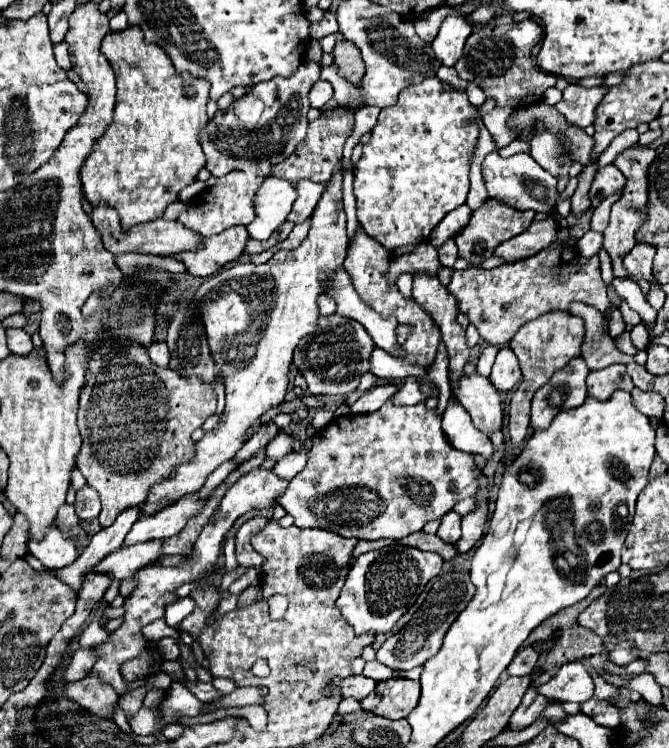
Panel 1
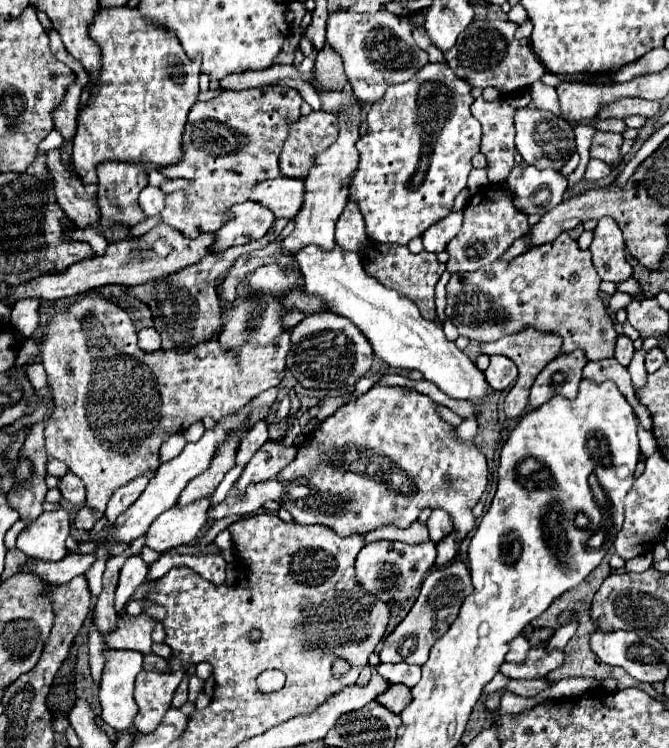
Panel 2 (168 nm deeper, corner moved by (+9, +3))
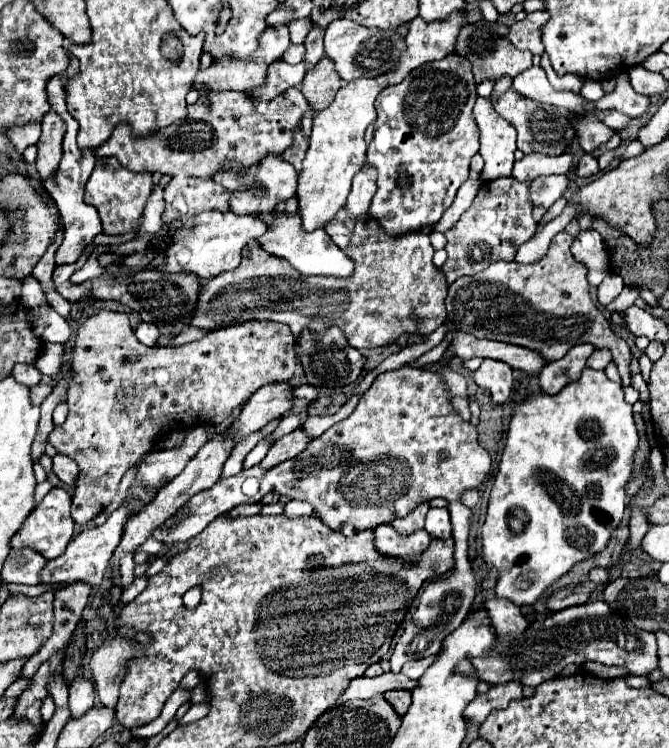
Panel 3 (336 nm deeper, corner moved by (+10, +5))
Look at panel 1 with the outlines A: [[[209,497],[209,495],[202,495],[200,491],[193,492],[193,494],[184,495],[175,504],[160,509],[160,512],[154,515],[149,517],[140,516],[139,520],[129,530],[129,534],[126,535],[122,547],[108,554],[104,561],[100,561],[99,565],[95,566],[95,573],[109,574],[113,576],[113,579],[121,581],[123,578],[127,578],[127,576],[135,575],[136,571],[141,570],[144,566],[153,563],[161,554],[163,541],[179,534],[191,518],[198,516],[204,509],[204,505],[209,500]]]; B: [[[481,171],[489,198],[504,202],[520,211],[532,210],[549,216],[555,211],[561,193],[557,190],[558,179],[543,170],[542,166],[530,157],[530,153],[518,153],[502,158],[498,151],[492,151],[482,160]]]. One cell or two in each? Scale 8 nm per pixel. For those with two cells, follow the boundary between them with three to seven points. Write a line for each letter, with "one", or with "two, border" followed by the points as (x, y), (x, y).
A: two, border (162, 541), (160, 539), (149, 539), (123, 545)
B: one

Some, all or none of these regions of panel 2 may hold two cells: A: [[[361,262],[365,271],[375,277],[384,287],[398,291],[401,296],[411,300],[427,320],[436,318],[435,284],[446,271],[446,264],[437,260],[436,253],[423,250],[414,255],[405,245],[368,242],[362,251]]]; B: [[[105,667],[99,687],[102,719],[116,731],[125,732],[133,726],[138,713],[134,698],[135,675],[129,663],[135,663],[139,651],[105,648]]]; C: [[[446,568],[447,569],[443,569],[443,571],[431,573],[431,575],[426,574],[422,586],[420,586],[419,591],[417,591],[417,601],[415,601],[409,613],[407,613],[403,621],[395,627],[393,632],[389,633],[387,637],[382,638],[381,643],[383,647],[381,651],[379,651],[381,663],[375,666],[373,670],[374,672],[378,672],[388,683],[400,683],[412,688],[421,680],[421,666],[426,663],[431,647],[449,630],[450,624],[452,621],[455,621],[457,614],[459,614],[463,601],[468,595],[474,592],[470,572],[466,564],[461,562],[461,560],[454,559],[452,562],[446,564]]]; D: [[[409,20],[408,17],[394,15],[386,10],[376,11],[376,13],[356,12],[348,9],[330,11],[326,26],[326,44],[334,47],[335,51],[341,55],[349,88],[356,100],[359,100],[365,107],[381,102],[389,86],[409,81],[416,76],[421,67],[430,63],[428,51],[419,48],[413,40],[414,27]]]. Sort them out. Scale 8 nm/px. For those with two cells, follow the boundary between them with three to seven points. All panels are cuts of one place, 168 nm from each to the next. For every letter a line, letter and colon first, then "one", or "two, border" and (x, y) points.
A: one
B: one
C: two, border (381, 662), (393, 663), (403, 661), (420, 666)
D: one

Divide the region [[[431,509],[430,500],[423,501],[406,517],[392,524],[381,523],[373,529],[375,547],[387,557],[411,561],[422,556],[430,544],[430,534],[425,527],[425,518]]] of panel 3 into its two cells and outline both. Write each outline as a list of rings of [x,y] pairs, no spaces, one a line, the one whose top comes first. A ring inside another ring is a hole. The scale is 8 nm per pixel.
[[[430,500],[421,502],[412,512],[408,513],[406,517],[396,519],[392,522],[392,528],[397,529],[397,531],[402,534],[410,534],[417,531],[417,529],[423,529],[429,509],[431,509]]]
[[[381,523],[373,529],[375,547],[387,557],[411,561],[422,556],[430,544],[430,534],[426,529],[417,529],[410,534],[402,534],[391,524]]]

